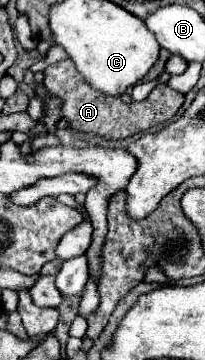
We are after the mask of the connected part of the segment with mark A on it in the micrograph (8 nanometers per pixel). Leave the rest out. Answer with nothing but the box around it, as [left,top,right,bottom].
[45,65,183,139]

